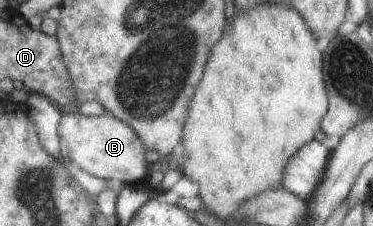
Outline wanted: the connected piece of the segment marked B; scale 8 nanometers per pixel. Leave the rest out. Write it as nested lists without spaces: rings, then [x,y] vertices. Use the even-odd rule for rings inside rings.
[[[71,108],[63,110],[56,124],[56,134],[65,157],[86,174],[119,180],[121,184],[134,184],[145,178],[152,168],[144,158],[146,149],[138,136],[112,115],[80,116]]]

